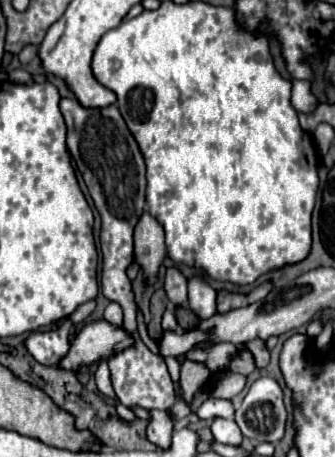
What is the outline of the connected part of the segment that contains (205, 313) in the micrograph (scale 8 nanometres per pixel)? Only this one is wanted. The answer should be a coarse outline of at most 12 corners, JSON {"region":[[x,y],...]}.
{"region":[[189,278],[189,308],[207,320],[217,312],[217,292]]}

